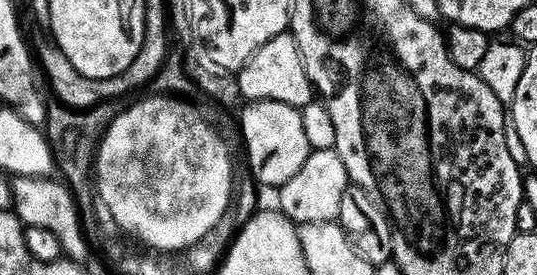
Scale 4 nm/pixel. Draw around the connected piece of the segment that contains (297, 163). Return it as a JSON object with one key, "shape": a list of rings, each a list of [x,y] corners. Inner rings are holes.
{"shape":[[[251,100],[241,109],[240,131],[244,153],[250,159],[250,171],[259,185],[267,184],[271,190],[281,188],[311,154],[308,137],[304,135],[302,113],[297,108],[275,100]]]}

